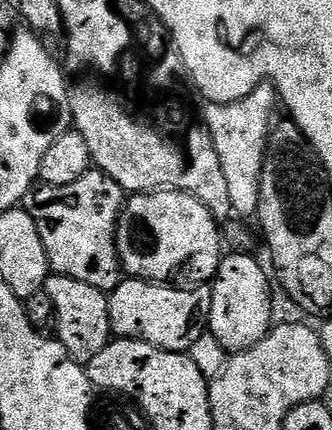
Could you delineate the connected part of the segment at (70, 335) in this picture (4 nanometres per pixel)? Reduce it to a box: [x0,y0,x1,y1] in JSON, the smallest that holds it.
[42,274,114,366]

